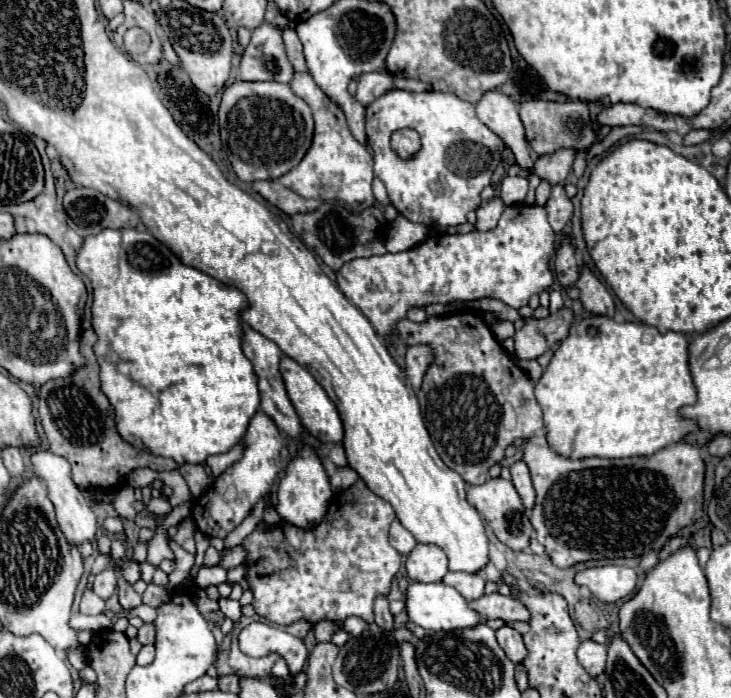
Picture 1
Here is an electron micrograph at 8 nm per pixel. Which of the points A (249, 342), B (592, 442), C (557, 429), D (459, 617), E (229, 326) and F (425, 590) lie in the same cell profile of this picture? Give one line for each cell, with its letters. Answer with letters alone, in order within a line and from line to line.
A
B C
D F
E

